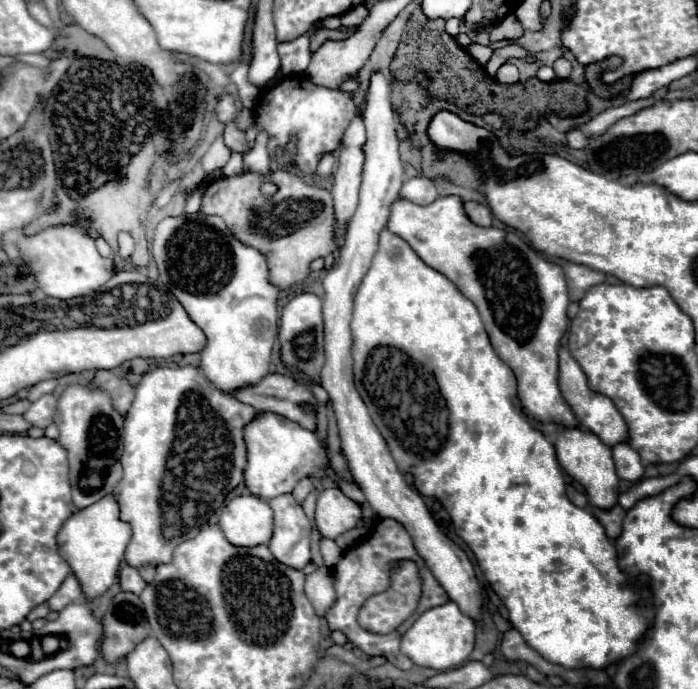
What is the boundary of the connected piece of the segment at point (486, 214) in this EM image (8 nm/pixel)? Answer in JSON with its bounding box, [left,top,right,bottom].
[463,201,491,227]

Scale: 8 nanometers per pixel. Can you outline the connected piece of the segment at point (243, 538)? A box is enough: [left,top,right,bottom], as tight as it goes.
[219,495,273,545]

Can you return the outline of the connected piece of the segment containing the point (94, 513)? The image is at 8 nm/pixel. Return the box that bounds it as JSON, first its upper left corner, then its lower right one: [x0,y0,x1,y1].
[57,495,131,601]

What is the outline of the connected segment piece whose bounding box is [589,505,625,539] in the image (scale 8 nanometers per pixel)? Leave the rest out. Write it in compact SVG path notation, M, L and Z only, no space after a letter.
M615 505L613 509L609 511L603 511L603 509L597 509L597 507L589 507L589 511L599 519L599 523L605 527L607 531L607 537L611 539L617 539L619 533L621 533L621 523L623 523L623 517L625 517L625 509L621 505Z

